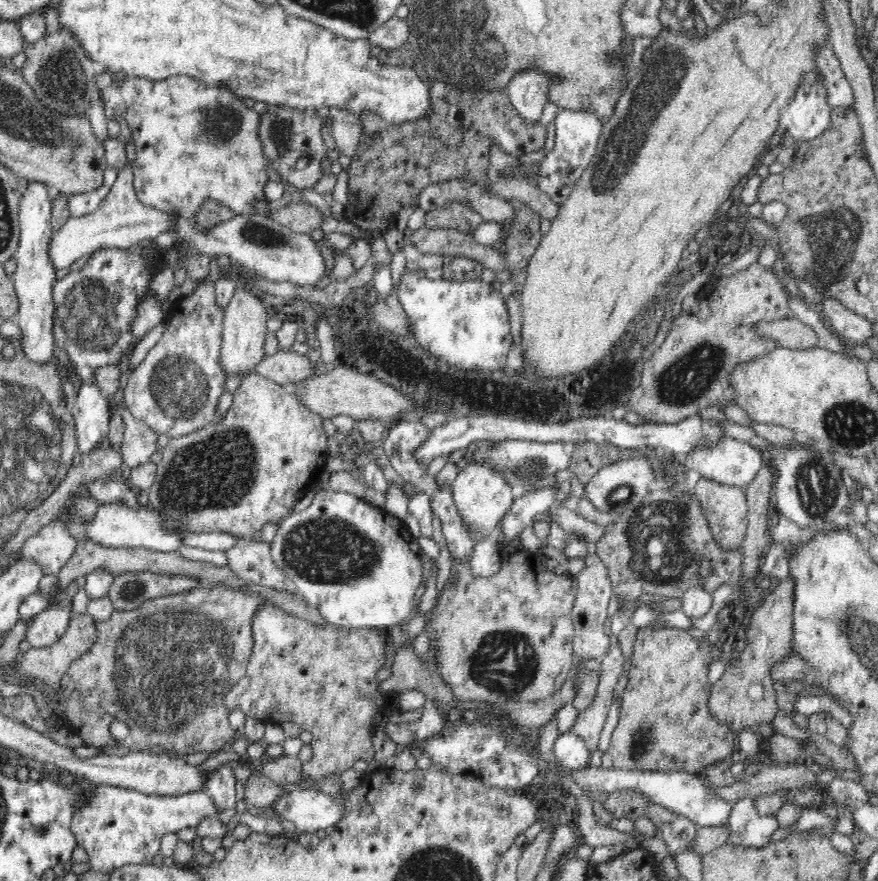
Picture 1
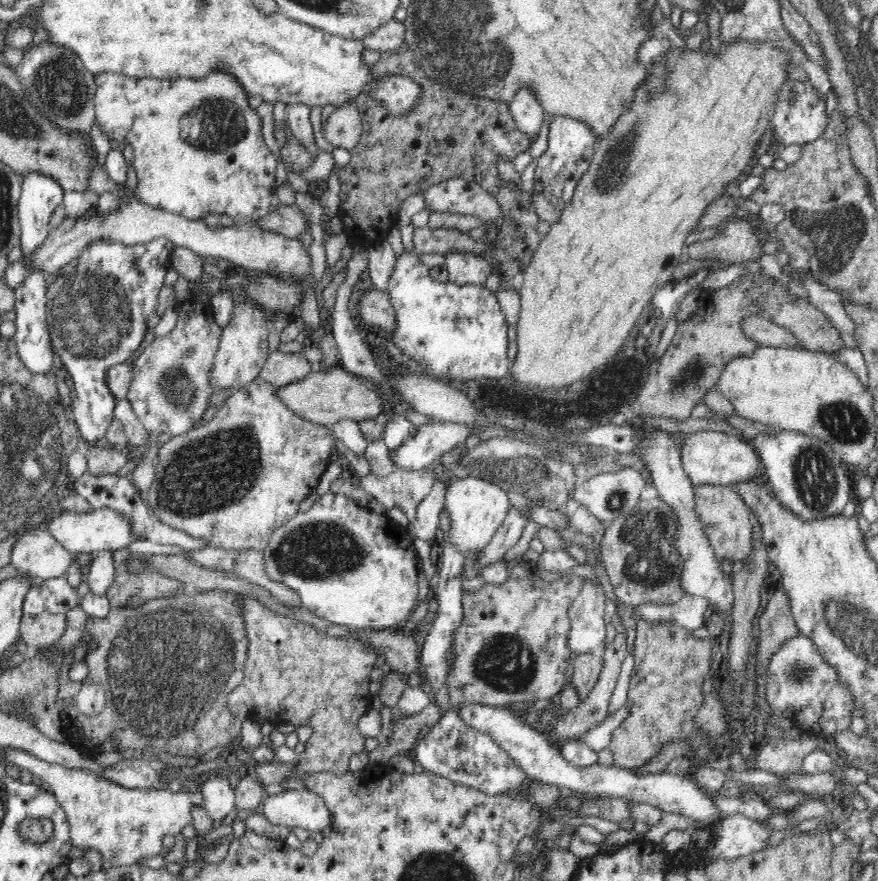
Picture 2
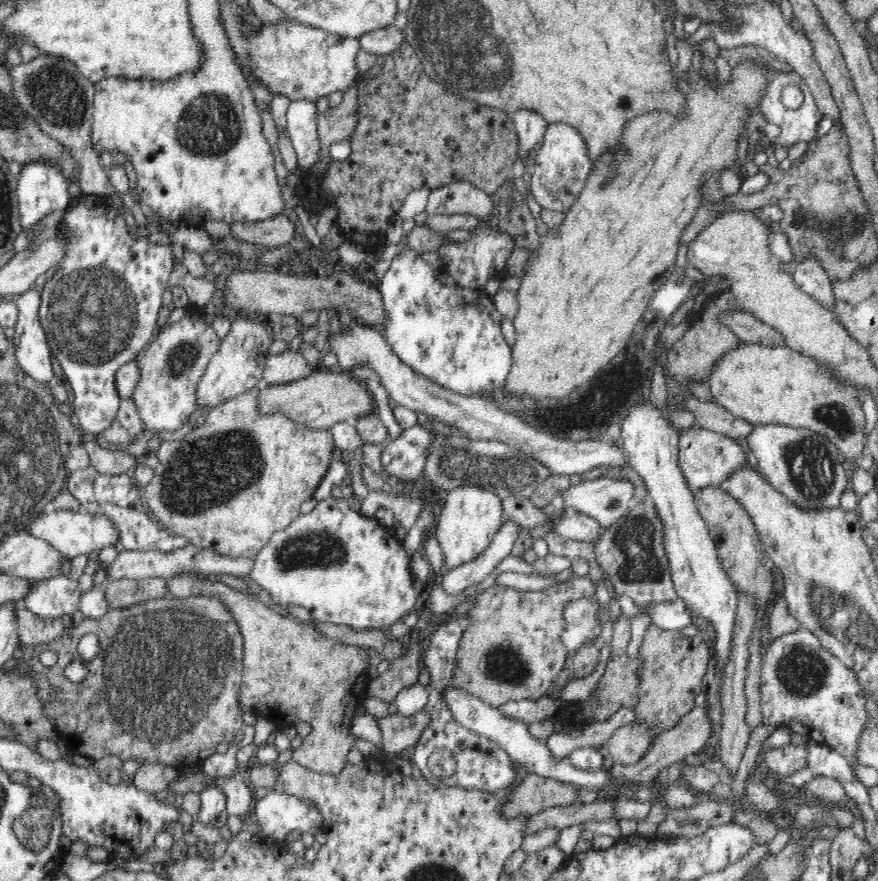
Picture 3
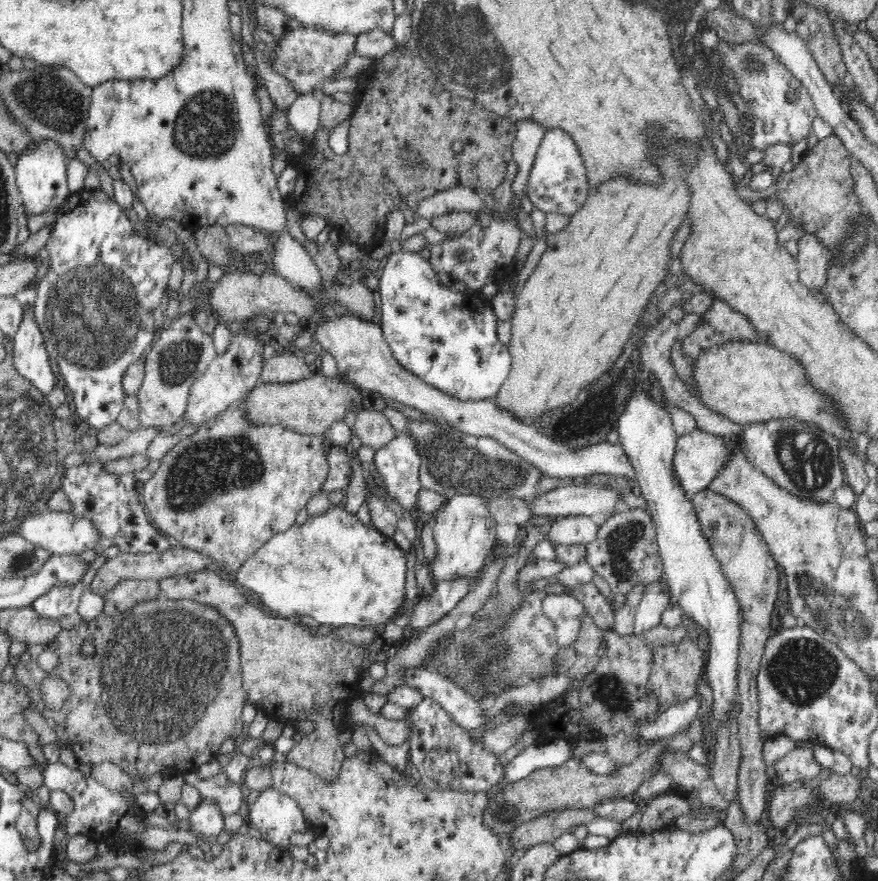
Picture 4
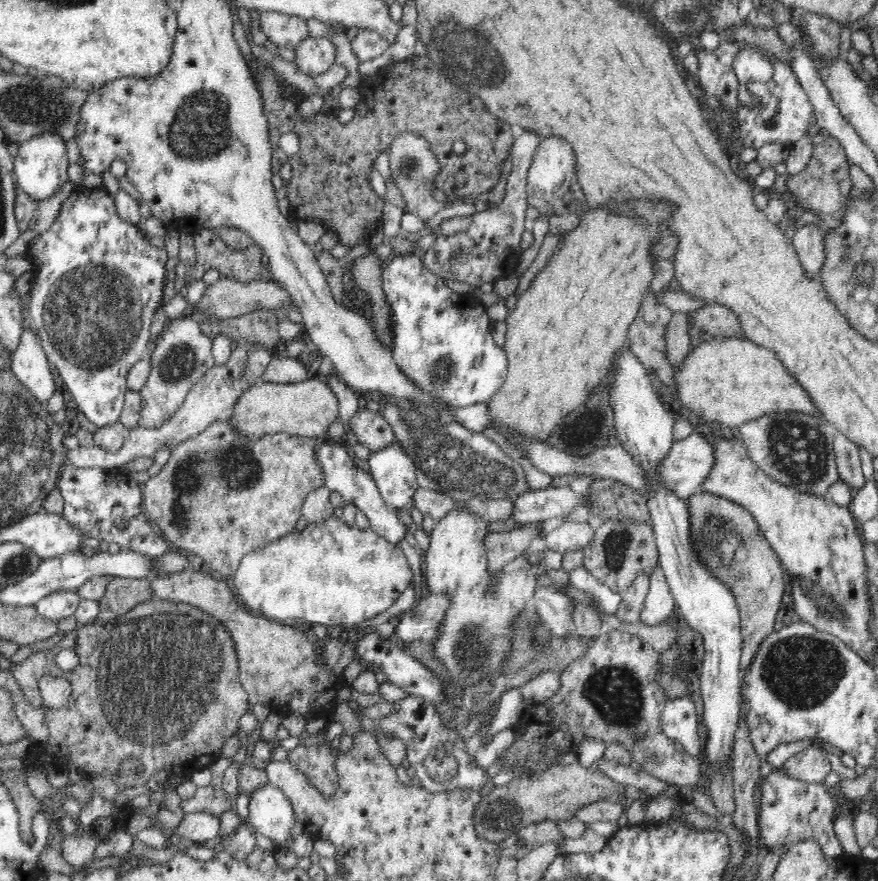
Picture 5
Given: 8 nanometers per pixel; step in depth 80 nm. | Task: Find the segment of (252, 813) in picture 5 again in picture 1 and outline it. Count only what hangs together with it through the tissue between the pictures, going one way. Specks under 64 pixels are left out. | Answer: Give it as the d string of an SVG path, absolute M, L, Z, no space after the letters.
M295 789L284 793L272 806L274 812L294 823L297 834L316 833L336 826L343 815L343 801L313 789Z

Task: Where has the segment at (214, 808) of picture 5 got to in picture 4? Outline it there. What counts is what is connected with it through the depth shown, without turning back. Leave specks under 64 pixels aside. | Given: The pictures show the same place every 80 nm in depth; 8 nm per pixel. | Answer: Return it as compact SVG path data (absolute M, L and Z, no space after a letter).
M192 771L188 773L186 779L198 789L201 801L213 800L223 816L244 813L247 790L242 783L234 784L225 773L200 779L197 772Z

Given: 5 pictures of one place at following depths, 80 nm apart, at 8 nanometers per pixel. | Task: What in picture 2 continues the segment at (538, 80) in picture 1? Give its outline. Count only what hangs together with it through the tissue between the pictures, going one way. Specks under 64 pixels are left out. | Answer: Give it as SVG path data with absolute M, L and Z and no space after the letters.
M521 85L512 96L512 102L509 104L509 111L516 121L516 127L520 132L536 137L545 124L547 118L542 105L535 97L535 92L527 85Z

